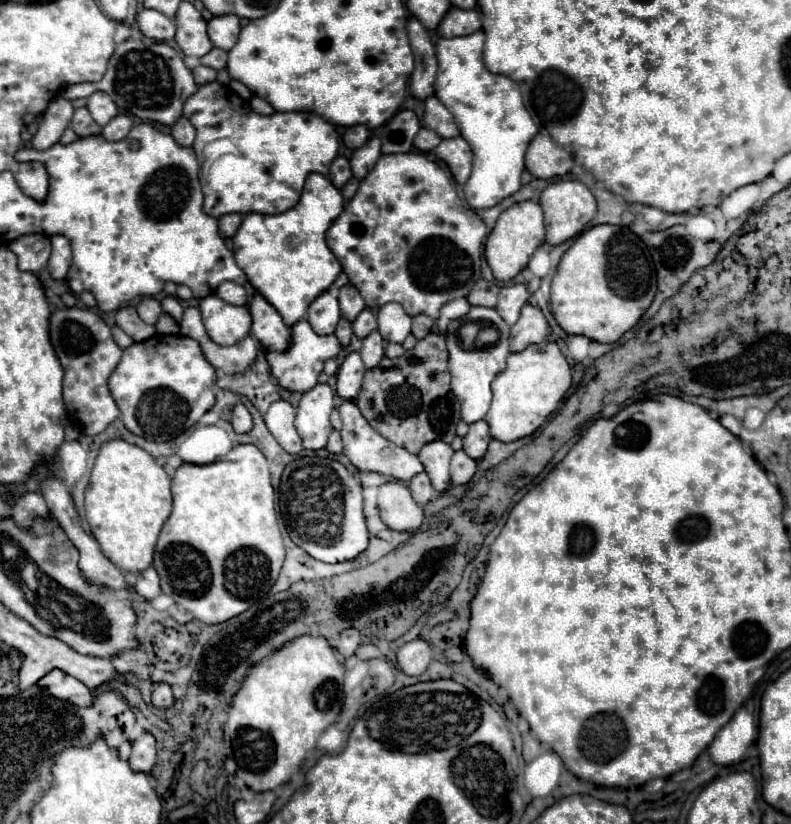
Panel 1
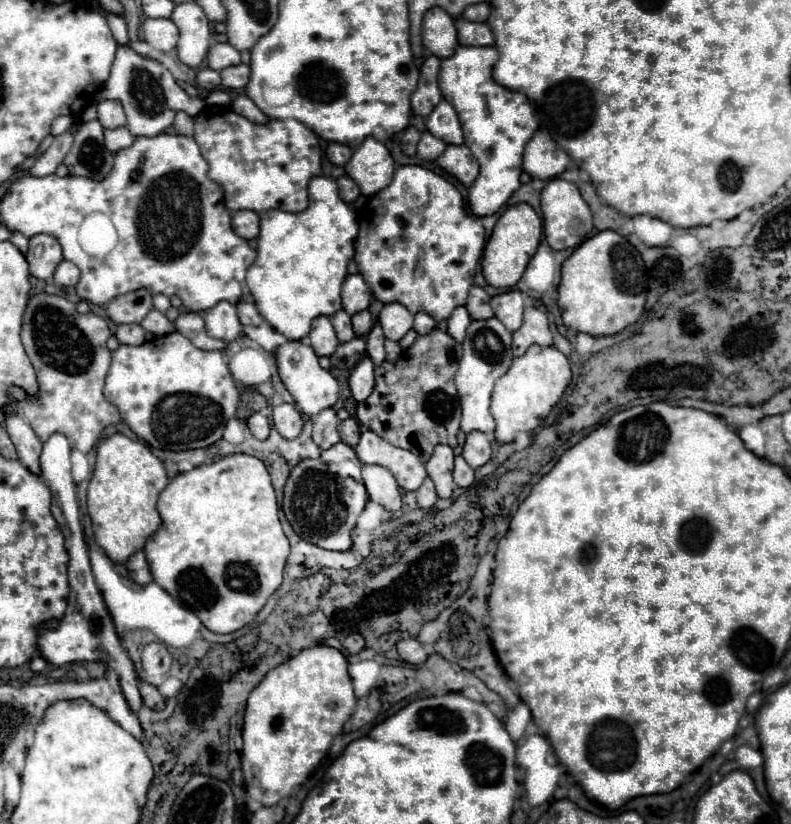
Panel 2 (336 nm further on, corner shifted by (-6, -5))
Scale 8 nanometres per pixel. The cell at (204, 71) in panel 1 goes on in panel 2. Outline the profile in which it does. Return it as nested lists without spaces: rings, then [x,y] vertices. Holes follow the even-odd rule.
[[[204,68],[204,70],[198,70],[198,74],[196,74],[196,84],[200,86],[200,88],[204,88],[204,90],[214,90],[214,88],[218,88],[220,86],[220,74],[216,72],[216,70],[212,70],[212,68]]]

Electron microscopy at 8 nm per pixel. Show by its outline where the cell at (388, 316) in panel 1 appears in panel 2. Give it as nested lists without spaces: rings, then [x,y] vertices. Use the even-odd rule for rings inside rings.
[[[386,304],[378,316],[378,322],[388,340],[398,342],[414,324],[414,316],[402,304]]]

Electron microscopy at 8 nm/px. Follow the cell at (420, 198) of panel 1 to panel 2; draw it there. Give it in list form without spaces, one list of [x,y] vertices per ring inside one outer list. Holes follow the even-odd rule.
[[[398,166],[392,182],[370,198],[370,220],[354,240],[354,262],[368,288],[382,304],[398,302],[412,314],[426,312],[436,322],[446,320],[456,306],[466,304],[468,290],[474,284],[474,272],[486,244],[484,226],[464,210],[462,194],[440,174],[422,166]]]

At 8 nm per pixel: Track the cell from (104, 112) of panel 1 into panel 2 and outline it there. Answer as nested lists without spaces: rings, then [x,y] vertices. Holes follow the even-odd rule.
[[[104,100],[104,102],[100,102],[98,104],[98,122],[106,130],[126,126],[126,116],[124,116],[122,104],[118,104],[116,100]]]

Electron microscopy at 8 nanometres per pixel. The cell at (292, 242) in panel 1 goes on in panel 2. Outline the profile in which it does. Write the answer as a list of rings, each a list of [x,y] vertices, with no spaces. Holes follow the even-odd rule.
[[[314,176],[308,186],[310,206],[300,214],[288,214],[282,210],[270,210],[260,214],[258,234],[258,258],[246,274],[246,284],[256,300],[258,312],[270,322],[274,330],[288,340],[302,340],[310,332],[310,324],[316,316],[332,316],[342,308],[340,286],[346,278],[346,266],[354,258],[352,240],[358,234],[356,212],[338,196],[336,182],[326,176]]]

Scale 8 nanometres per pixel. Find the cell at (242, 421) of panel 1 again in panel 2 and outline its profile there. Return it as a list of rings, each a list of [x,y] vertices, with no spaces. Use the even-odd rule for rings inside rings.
[[[254,412],[246,422],[248,422],[250,432],[252,432],[258,440],[266,440],[266,438],[268,438],[270,426],[268,426],[268,418],[264,416],[264,412]]]

